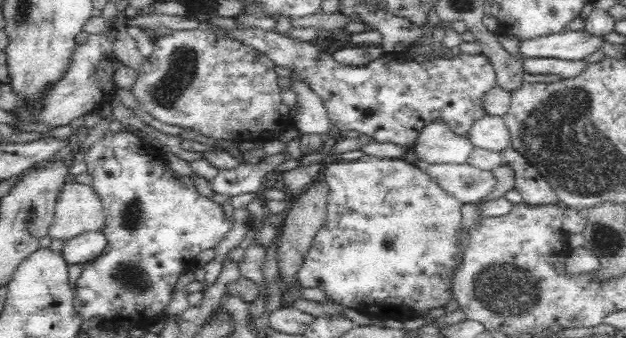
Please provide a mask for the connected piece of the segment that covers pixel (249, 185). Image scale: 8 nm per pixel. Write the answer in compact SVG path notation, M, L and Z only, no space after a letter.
M287 153L269 154L258 164L241 162L236 168L220 170L219 175L209 181L210 187L214 193L226 195L228 198L243 193L255 194L261 189L265 175L279 167L287 157Z

